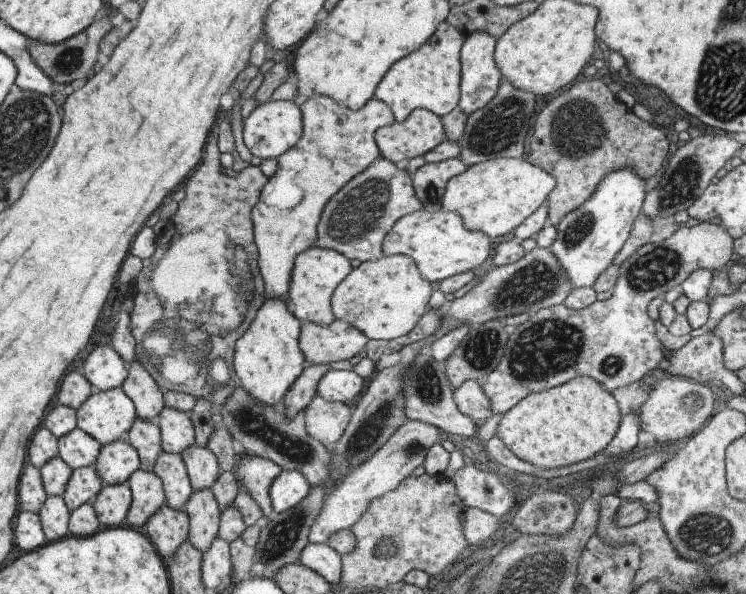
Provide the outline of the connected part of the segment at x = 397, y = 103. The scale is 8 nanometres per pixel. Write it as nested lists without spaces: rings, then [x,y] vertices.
[[[443,20],[417,50],[402,56],[387,69],[375,87],[373,98],[389,107],[395,123],[402,123],[412,110],[418,108],[442,117],[457,106],[460,95],[460,46],[464,37]]]

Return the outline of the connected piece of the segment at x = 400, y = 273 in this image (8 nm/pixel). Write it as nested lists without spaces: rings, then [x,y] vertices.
[[[407,255],[382,256],[351,269],[331,293],[330,307],[335,319],[344,320],[368,340],[391,340],[406,335],[417,324],[433,289]]]

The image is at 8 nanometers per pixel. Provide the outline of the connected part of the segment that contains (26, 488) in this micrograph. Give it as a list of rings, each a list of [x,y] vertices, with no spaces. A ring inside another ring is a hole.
[[[25,464],[23,474],[17,486],[17,502],[21,510],[37,513],[45,500],[46,494],[42,487],[40,472],[32,464]]]

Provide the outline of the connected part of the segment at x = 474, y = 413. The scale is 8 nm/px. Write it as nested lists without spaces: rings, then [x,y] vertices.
[[[465,381],[459,388],[452,389],[452,399],[457,410],[474,421],[477,428],[490,416],[489,401],[479,384],[477,381]]]

